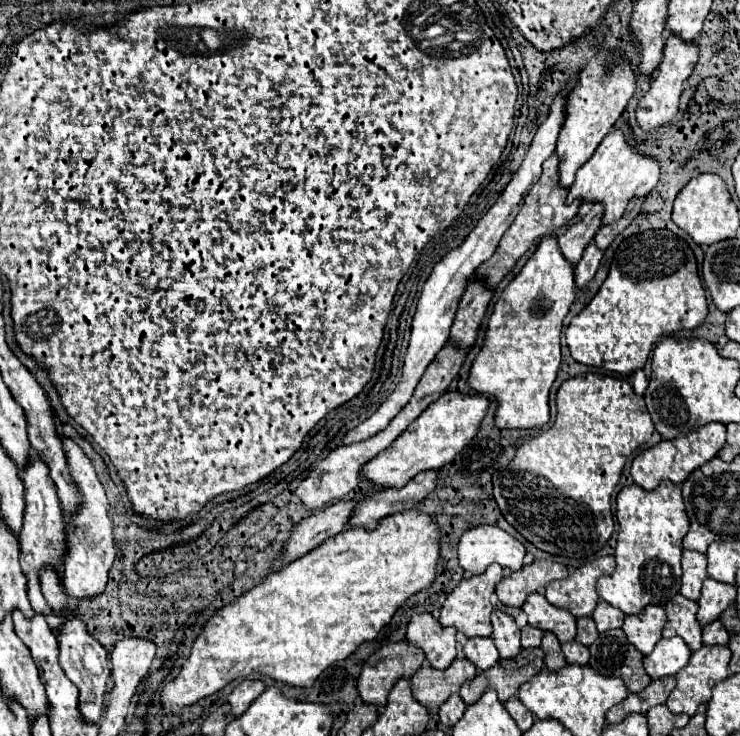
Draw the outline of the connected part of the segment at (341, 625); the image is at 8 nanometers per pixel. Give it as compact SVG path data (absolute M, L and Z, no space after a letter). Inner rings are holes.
M424 471L400 489L388 487L368 499L358 501L354 517L348 523L350 529L328 539L326 545L320 545L320 549L314 549L284 569L268 575L252 591L216 611L198 635L180 675L172 683L164 685L164 711L180 711L202 697L214 695L238 677L272 677L294 687L312 687L326 667L346 659L362 643L376 639L380 629L390 623L392 615L404 605L408 597L428 589L436 581L436 567L440 559L440 527L428 513L414 509L436 489L436 481L438 471Z

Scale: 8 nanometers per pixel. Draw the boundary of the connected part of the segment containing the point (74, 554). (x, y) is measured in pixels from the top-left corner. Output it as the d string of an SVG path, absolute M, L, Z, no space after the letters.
M66 437L62 439L62 445L64 445L66 457L68 457L72 479L76 479L76 485L82 493L80 511L68 523L68 557L64 559L62 579L64 579L68 597L78 599L78 601L94 599L100 593L104 593L104 587L108 581L108 571L116 557L116 549L114 549L114 541L112 541L112 521L108 517L108 497L104 493L102 483L96 477L92 463L80 451L80 447L72 439L66 439Z

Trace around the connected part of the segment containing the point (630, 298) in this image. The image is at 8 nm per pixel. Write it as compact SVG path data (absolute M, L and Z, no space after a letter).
M664 229L644 231L620 243L620 247L614 253L610 273L602 283L600 291L570 321L566 329L566 343L570 347L570 355L574 361L590 367L602 367L622 377L628 377L636 369L644 369L650 349L660 341L660 337L668 337L682 329L694 329L704 323L706 315L708 315L706 291L702 287L698 265L688 243Z

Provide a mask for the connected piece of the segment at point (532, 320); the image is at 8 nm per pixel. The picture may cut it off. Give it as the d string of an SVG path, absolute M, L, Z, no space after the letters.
M546 237L524 269L510 281L488 321L484 347L476 355L468 385L498 399L496 425L534 429L550 419L548 395L560 369L560 329L576 295L574 265L564 259L558 239Z

